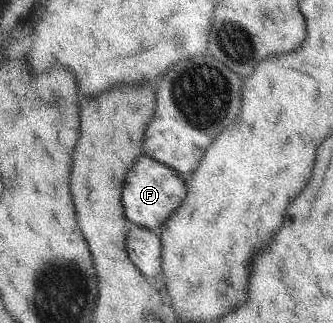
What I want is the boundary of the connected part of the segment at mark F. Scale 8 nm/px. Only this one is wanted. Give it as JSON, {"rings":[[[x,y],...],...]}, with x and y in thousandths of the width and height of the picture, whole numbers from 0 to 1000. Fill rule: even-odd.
{"rings":[[[435,477],[390,533],[375,579],[381,669],[396,697],[480,715],[505,693],[511,672],[553,635],[553,622],[565,610],[565,591],[568,570],[547,551],[547,536]]]}

